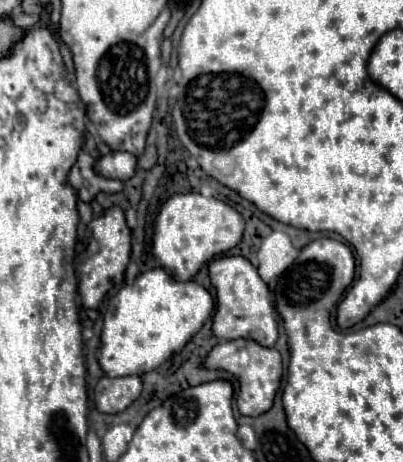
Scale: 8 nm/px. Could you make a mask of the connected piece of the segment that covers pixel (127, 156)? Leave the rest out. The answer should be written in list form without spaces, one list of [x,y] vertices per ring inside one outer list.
[[[113,151],[109,155],[103,155],[95,163],[95,171],[99,175],[119,179],[119,181],[131,179],[135,175],[135,169],[137,169],[137,157],[127,151]]]

